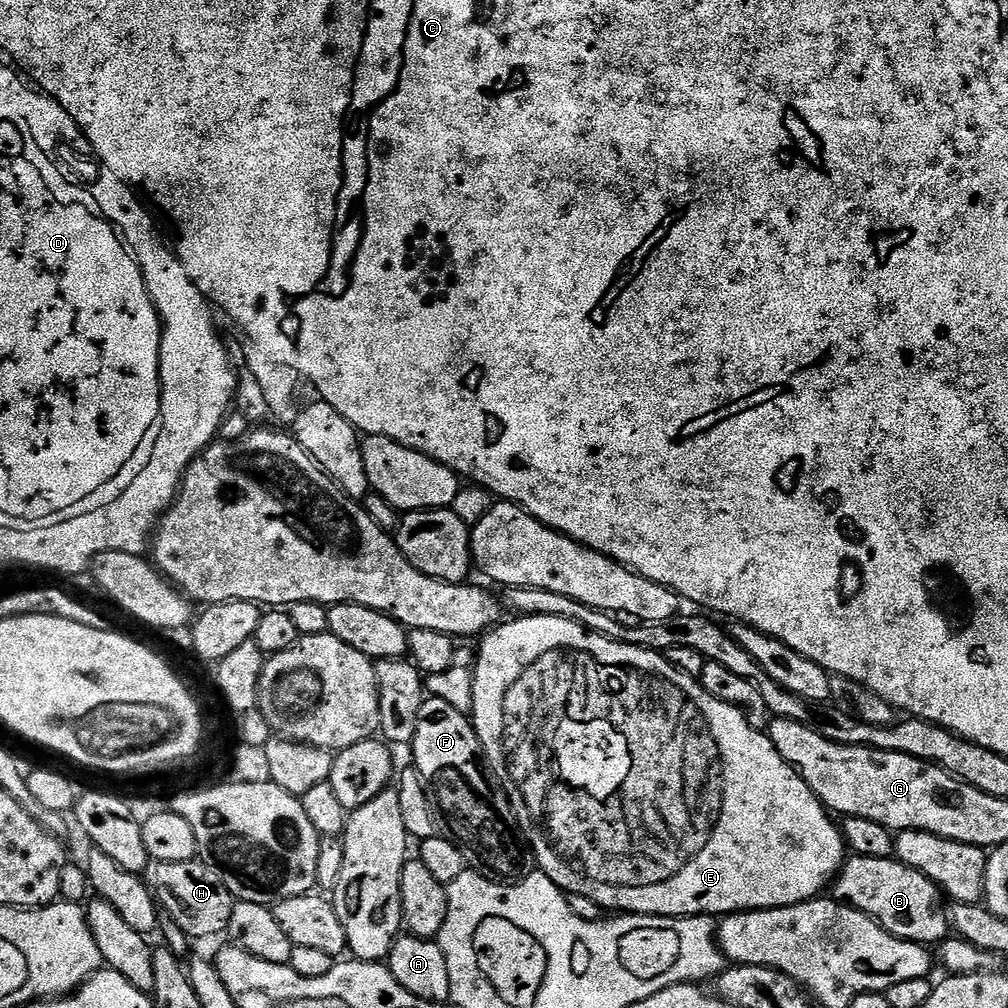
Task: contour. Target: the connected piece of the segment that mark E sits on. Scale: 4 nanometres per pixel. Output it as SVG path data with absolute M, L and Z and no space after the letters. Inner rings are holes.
M521 615L512 619L516 620L509 624L501 623L479 641L474 710L470 719L476 727L480 745L484 747L485 757L500 756L504 748L512 755L512 776L521 788L520 796L529 814L548 831L552 839L551 844L548 838L538 838L538 846L532 846L537 869L550 878L550 882L554 882L561 892L588 898L608 914L706 916L716 912L750 912L757 908L789 908L803 900L817 899L823 893L820 891L835 881L846 859L846 841L841 825L831 820L833 817L810 790L810 786L806 786L804 779L785 762L782 754L778 754L767 732L754 730L754 726L746 722L742 710L730 706L730 702L718 702L714 694L706 694L697 677L678 670L665 653L655 652L653 648L611 640L579 624L577 620L561 616ZM507 696L508 701L504 704ZM504 720L508 723L508 737L505 740Z

